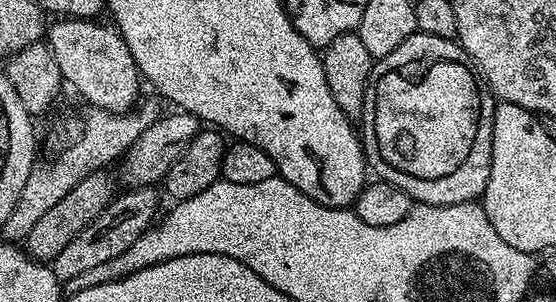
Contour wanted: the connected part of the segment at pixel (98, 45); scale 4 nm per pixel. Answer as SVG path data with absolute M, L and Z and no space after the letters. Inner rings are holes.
M58 18L49 25L48 43L60 66L60 74L83 96L87 105L109 112L128 112L139 103L138 67L124 42L113 27L105 28L94 18Z

